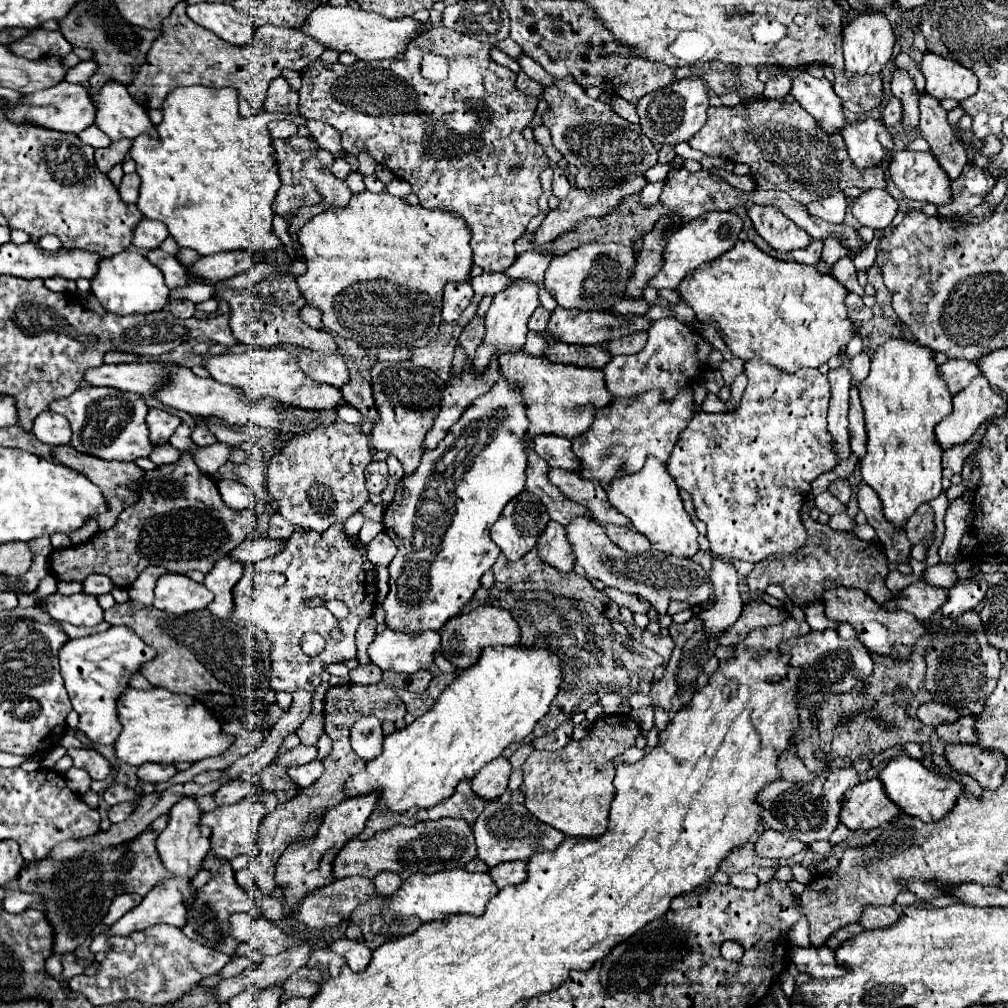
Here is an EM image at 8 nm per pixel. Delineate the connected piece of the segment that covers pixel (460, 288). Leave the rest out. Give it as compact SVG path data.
M448 282L448 286L444 286L442 318L446 322L456 320L470 306L472 296L474 296L474 290L470 282Z

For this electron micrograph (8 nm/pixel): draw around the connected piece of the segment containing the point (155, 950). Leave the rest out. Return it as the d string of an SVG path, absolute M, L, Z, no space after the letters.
M160 924L144 932L132 932L128 938L112 938L112 950L94 976L74 976L70 986L82 992L94 1006L138 1000L146 1006L172 1006L190 994L198 982L218 974L230 956L190 940L180 928Z

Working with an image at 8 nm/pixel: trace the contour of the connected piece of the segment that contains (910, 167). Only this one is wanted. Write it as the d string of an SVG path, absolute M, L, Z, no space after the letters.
M896 150L888 166L892 182L910 200L944 206L950 202L950 178L930 152Z

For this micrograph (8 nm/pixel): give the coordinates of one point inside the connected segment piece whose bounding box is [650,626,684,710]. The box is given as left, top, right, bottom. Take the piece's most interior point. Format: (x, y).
(662, 690)

